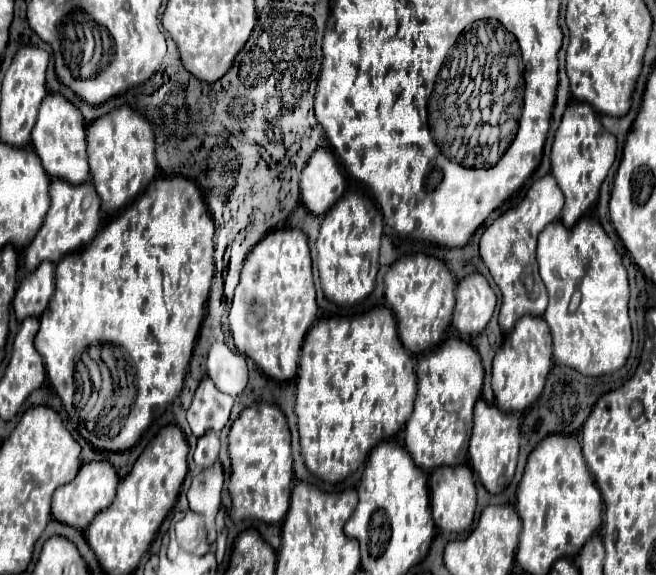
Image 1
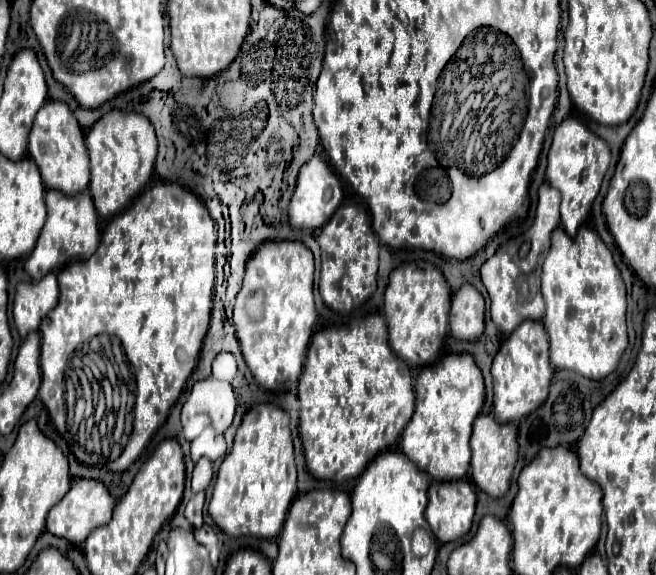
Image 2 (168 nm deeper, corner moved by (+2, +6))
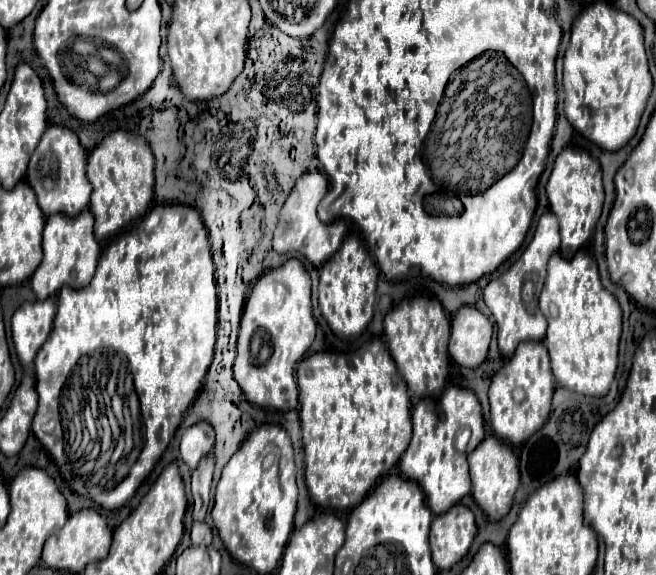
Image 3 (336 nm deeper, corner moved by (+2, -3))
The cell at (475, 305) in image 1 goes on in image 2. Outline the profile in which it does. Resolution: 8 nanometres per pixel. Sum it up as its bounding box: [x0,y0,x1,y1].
[450,283,486,341]

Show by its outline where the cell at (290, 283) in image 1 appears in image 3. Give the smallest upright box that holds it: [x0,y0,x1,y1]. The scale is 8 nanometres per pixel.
[234,260,316,410]

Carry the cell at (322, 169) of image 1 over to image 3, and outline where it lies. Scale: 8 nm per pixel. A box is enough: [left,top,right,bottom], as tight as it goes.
[272,170,346,266]

